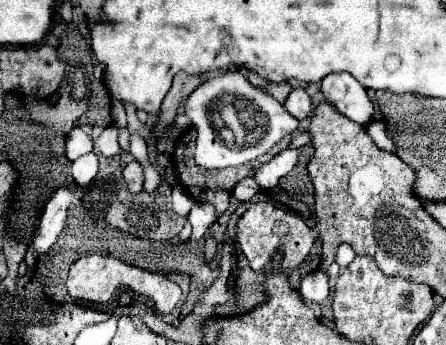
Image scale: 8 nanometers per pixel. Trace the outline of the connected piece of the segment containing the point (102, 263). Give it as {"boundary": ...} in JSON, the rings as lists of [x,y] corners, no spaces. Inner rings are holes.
{"boundary":[[[87,255],[87,257],[77,259],[69,269],[67,291],[75,301],[89,301],[89,303],[99,303],[99,305],[111,303],[121,293],[132,292],[131,295],[141,293],[141,295],[133,295],[133,297],[145,297],[147,295],[149,299],[153,299],[153,303],[157,305],[161,315],[172,313],[181,297],[179,285],[169,281],[167,275],[151,273],[151,271],[127,265],[115,257],[103,257],[103,255]]]}

